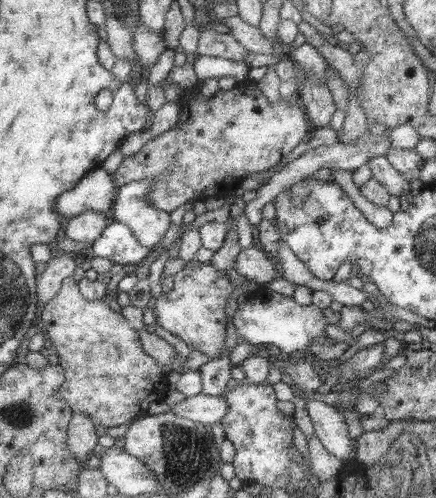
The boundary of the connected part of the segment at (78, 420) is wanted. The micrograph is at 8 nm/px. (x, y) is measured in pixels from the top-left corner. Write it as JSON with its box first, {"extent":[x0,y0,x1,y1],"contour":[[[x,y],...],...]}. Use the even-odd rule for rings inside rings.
{"extent":[68,413,99,464],"contour":[[[73,413],[72,423],[68,429],[68,445],[80,464],[85,464],[86,457],[96,450],[99,443],[95,425],[88,415],[84,413]]]}

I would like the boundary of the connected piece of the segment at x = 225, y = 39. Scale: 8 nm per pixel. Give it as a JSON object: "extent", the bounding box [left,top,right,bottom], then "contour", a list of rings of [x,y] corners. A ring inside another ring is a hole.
{"extent":[197,29,250,61],"contour":[[[208,29],[201,32],[197,54],[198,56],[216,56],[233,61],[244,61],[250,52],[230,33],[218,33]]]}

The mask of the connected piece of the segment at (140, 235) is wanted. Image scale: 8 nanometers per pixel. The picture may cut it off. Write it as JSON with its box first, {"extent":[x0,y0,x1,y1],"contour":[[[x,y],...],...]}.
{"extent":[111,164,177,248],"contour":[[[171,164],[155,178],[134,181],[117,189],[111,220],[128,225],[142,246],[152,248],[157,245],[170,226],[170,213],[152,208],[147,203],[145,194],[152,191],[153,184],[158,179],[163,179],[172,167],[177,166]]]}

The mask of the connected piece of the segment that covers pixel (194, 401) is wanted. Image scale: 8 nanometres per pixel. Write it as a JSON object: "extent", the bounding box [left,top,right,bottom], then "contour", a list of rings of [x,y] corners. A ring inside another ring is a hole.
{"extent":[171,392,230,427],"contour":[[[202,392],[186,397],[171,408],[176,416],[185,417],[207,427],[222,422],[230,410],[224,396],[205,395]]]}

